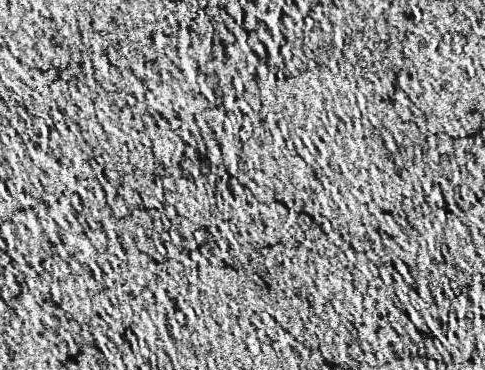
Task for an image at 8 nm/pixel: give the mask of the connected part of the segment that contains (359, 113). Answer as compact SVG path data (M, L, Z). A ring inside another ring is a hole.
M317 68L306 70L304 74L298 74L298 76L282 76L282 74L258 76L250 72L240 72L232 80L228 92L224 94L224 100L210 110L210 124L212 124L216 142L220 146L220 158L222 158L226 172L234 176L236 180L240 180L240 184L246 190L264 192L276 198L278 202L282 202L284 206L292 208L296 214L310 214L314 218L326 218L326 220L334 220L342 216L370 216L380 210L394 210L404 197L413 197L422 190L421 176L424 175L422 164L424 164L424 154L426 154L426 142L422 136L420 120L412 112L402 110L400 106L392 102L384 102L376 98L366 86L328 78Z

